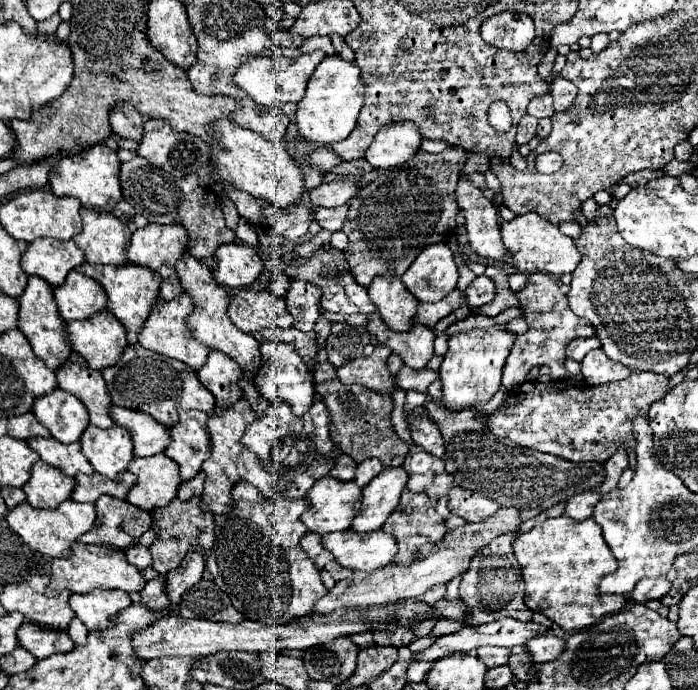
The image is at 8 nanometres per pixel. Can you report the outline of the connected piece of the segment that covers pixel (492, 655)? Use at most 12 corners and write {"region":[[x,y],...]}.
{"region":[[482,646],[476,650],[486,668],[508,662],[510,648]]}

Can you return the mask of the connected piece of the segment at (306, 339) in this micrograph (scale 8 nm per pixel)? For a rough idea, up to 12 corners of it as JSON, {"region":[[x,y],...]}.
{"region":[[258,330],[262,342],[286,342],[304,360],[318,352],[314,332]]}

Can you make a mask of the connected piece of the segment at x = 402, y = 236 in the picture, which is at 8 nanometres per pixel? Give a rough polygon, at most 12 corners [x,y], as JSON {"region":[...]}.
{"region":[[418,150],[354,200],[350,274],[400,276],[454,232],[468,152]]}

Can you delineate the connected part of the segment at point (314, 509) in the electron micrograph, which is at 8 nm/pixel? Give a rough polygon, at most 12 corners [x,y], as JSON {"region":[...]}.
{"region":[[322,476],[306,494],[310,532],[348,530],[360,508],[356,482]]}

